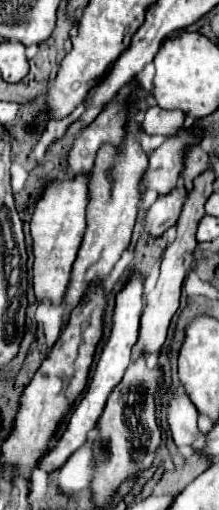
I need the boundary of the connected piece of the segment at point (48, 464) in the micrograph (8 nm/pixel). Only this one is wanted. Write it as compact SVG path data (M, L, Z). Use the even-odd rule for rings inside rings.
M137 273L121 293L117 293L117 305L115 305L115 315L113 315L113 329L111 329L111 337L109 341L105 343L103 351L101 351L101 357L99 357L99 363L95 367L95 375L93 375L93 381L89 383L87 391L83 393L83 399L81 403L73 409L71 417L69 417L69 423L67 423L67 429L63 433L63 437L59 439L59 443L55 447L51 447L51 451L41 459L41 469L45 469L47 473L55 471L57 467L61 467L85 441L87 441L87 435L89 431L97 425L97 419L101 417L103 413L103 407L105 407L105 401L109 397L109 393L113 391L113 387L121 381L125 369L129 367L131 363L131 347L135 345L137 341L137 335L139 335L139 317L141 317L141 309L143 309L143 277L141 273Z

